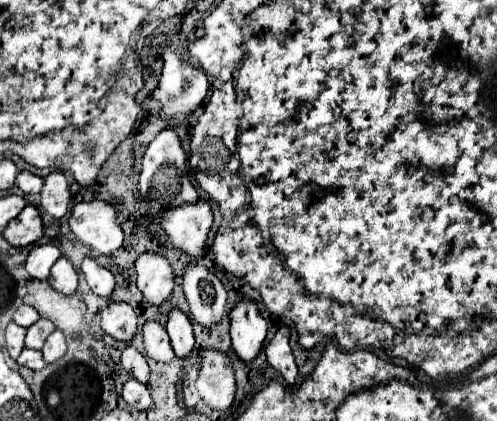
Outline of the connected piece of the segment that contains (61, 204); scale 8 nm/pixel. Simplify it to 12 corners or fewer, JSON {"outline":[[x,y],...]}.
{"outline":[[64,173],[44,179],[40,207],[50,217],[66,215],[70,189]]}

